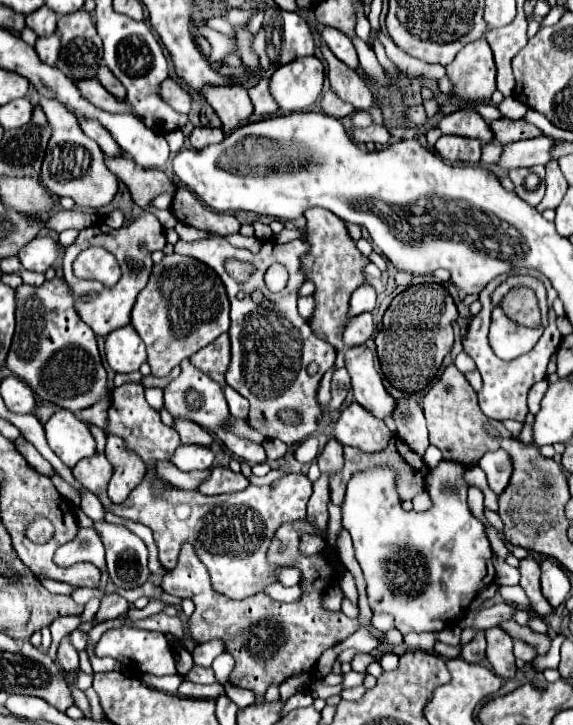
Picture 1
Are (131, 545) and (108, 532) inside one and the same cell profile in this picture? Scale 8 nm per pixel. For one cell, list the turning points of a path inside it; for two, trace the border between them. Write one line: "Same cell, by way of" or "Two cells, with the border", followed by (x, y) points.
Same cell, by way of (121, 536)

